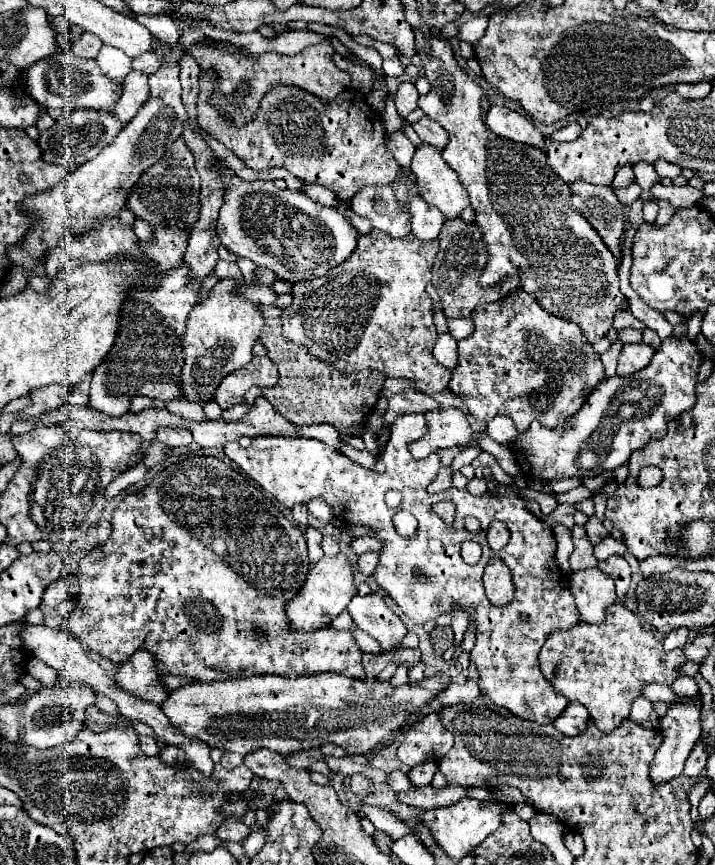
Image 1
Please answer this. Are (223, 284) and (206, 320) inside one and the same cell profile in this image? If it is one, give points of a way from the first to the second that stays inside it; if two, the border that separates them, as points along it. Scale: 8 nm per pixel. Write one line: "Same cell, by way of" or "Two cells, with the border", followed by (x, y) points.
Same cell, by way of (215, 302)

